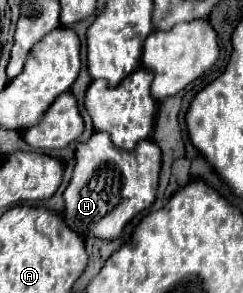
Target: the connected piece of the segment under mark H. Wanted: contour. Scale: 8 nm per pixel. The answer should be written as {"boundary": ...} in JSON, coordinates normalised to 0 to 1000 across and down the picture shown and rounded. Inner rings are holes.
{"boundary":[[[387,451],[354,485],[329,485],[313,498],[313,567],[296,587],[296,614],[280,642],[263,648],[272,765],[329,805],[387,805],[387,812],[428,812],[428,819],[486,812],[510,771],[568,724],[584,724],[634,689],[658,567],[667,567],[667,526],[658,526],[658,505],[626,478],[584,478],[543,519],[519,519],[519,512],[486,512],[436,451]]]}

